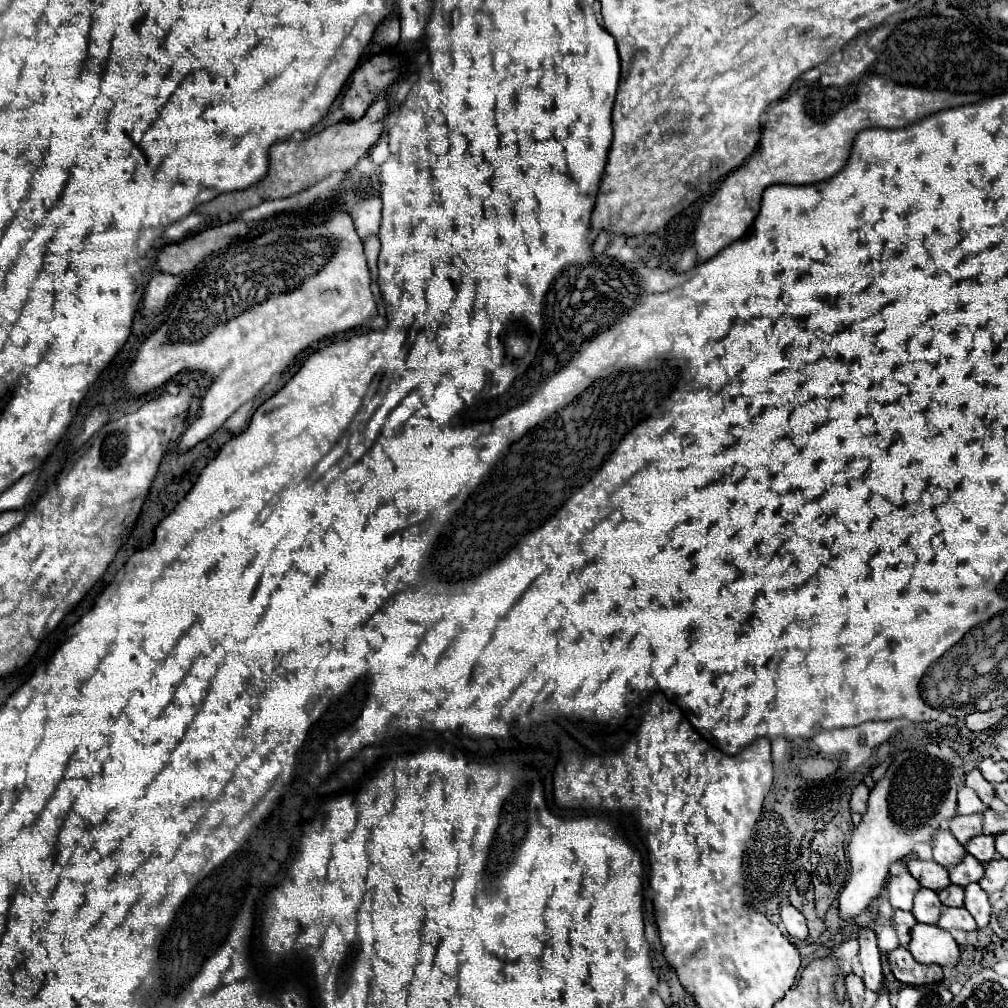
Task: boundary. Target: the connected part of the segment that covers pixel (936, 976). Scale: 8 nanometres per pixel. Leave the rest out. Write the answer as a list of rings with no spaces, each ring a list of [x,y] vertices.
[[[899,947],[899,949],[891,951],[889,953],[889,963],[891,963],[891,971],[893,971],[895,979],[905,983],[905,985],[919,987],[919,985],[937,983],[937,981],[943,979],[941,967],[917,963],[905,947]]]

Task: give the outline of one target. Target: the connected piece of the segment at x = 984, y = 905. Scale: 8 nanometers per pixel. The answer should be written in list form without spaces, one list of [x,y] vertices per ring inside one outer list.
[[[971,883],[969,887],[965,887],[965,909],[973,915],[979,929],[989,925],[991,905],[989,905],[987,893],[979,887],[979,883]]]

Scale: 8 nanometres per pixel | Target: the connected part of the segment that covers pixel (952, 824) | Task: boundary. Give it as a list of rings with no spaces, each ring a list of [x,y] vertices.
[[[973,813],[973,815],[965,815],[965,817],[953,817],[949,821],[949,831],[957,837],[959,843],[967,843],[969,839],[981,835],[981,823],[983,823],[983,815],[981,813]]]

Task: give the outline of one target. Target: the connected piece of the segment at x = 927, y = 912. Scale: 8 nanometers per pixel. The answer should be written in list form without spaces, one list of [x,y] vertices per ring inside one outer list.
[[[919,889],[919,893],[915,895],[915,905],[913,905],[913,915],[919,923],[927,923],[927,925],[937,925],[939,915],[941,915],[941,901],[937,897],[935,891],[931,889]]]

